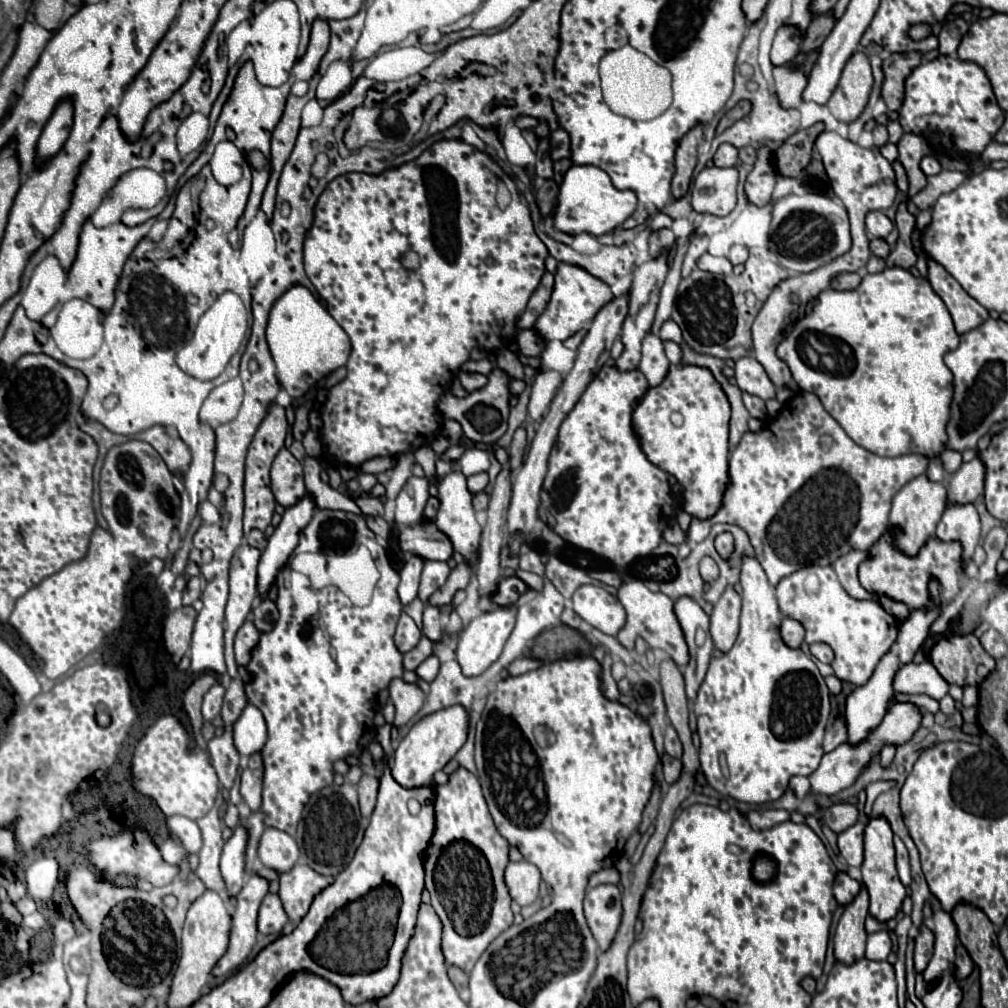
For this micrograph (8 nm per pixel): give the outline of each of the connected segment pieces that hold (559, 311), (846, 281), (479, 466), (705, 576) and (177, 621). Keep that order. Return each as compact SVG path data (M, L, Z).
M558 264L558 272L554 274L554 278L556 278L556 282L554 282L554 292L552 292L552 298L548 302L548 308L544 310L544 314L534 324L534 328L542 334L542 338L546 342L550 342L550 340L566 340L568 336L572 336L574 332L584 328L586 322L592 316L596 316L596 312L606 302L610 302L614 298L614 294L610 292L610 288L604 282L590 276L586 270L582 270L578 266Z
M842 272L836 276L836 290L854 290L860 284L858 272Z
M470 446L470 448L466 448L466 452L458 460L458 464L460 464L462 474L468 478L468 476L480 474L480 472L486 472L490 466L490 456L488 456L488 452Z
M702 558L700 562L700 576L704 582L714 582L718 578L718 566L712 558Z
M182 606L166 618L164 644L166 644L166 650L170 652L174 664L178 664L182 660L182 656L186 654L186 650L190 646L194 622L196 622L196 610L192 606Z

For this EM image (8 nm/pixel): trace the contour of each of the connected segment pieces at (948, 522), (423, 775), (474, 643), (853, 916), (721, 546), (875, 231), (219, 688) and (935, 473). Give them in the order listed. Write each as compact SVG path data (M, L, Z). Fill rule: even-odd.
M948 502L944 516L938 522L936 536L944 542L958 540L962 544L964 558L970 560L974 554L974 548L980 540L980 516L978 516L974 504L950 506L950 502Z
M450 706L438 710L416 722L394 752L392 762L394 780L400 782L404 788L418 788L430 784L434 772L442 770L464 746L468 738L468 726L470 726L470 712L464 706Z
M512 604L512 606L504 606L504 608L498 608L498 610L492 610L492 612L484 612L480 614L478 618L474 618L458 636L458 646L456 646L456 658L462 666L462 672L466 676L478 676L482 674L492 662L498 660L502 648L504 648L504 642L508 640L512 628L514 628L514 622L516 622L516 612L518 608Z
M862 884L860 894L844 908L844 914L838 922L836 934L834 934L834 956L836 960L844 964L852 964L860 958L864 958L866 950L866 930L864 920L868 916L870 896L866 886Z
M720 534L716 538L716 550L720 552L722 558L726 558L732 550L734 550L734 542L732 542L732 536L730 534Z
M874 210L874 212L868 212L868 216L866 216L866 228L872 236L886 238L890 234L890 230L894 228L894 224L888 220L888 216L882 210Z
M214 684L214 686L206 692L204 704L202 704L202 716L204 716L204 720L210 722L214 716L220 714L222 698L224 698L224 686L222 686L222 684Z
M932 458L932 460L930 460L930 466L928 466L928 470L926 470L926 476L928 476L930 480L934 480L934 482L940 482L940 480L944 478L944 468L942 468L940 458Z

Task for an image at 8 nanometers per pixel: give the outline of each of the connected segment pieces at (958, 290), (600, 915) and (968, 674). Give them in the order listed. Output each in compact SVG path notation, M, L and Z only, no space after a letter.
M932 258L926 260L928 260L928 282L950 310L956 332L964 334L980 326L988 318L988 310L974 298L970 298L970 294L962 290L962 286L952 278L952 274L942 264L934 262Z
M602 884L592 888L584 900L584 912L600 950L608 950L622 920L622 898L618 886Z
M974 634L940 638L932 646L928 658L940 676L956 686L980 686L984 680L982 672L994 668L994 660L988 656L986 662L986 650Z

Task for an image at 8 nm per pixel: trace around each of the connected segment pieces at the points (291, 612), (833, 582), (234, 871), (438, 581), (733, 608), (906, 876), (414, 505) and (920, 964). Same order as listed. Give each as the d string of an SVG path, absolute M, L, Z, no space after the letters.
M316 510L310 524L302 530L300 542L294 552L318 552L324 556L332 556L342 548L352 546L354 542L370 550L380 570L380 580L374 590L372 602L364 608L354 606L352 600L334 586L312 592L308 586L308 576L294 570L280 570L276 578L280 620L276 622L274 630L260 632L260 640L254 646L252 658L246 666L246 670L250 672L250 682L246 682L246 698L250 704L258 706L270 730L270 738L262 748L264 824L286 834L294 834L308 798L320 788L334 782L334 762L350 756L352 752L364 750L374 740L376 712L372 706L372 698L376 698L380 690L388 688L394 678L400 678L404 674L402 652L394 646L394 630L403 609L402 602L398 602L396 590L400 574L390 566L386 550L376 542L376 534L368 528L364 516L342 510Z
M806 566L776 586L776 600L780 612L788 618L802 622L806 630L806 644L824 642L834 650L834 662L830 664L834 676L854 686L864 686L880 662L882 654L890 650L894 638L898 638L898 622L876 600L856 600L846 594L830 566Z
M240 824L234 830L234 836L224 844L220 858L220 872L226 884L226 898L234 898L244 886L244 850L246 850L246 830Z
M424 562L424 570L420 578L420 592L418 592L422 602L426 602L428 596L446 582L448 576L450 576L450 566L446 562Z
M732 586L720 596L714 604L714 612L710 614L710 634L716 650L726 652L736 642L740 624L740 596Z
M896 836L894 838L894 846L896 846L896 868L898 868L898 876L902 880L904 886L910 886L910 860L908 860L908 850L902 844L902 840Z
M410 476L406 484L402 486L398 498L396 498L396 511L394 523L398 531L416 524L422 520L422 512L428 500L428 480Z
M922 924L920 934L914 940L914 968L916 968L916 972L924 972L928 960L932 958L932 950L934 950L934 934L926 924Z

